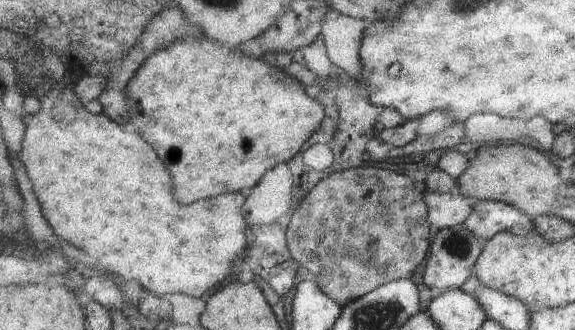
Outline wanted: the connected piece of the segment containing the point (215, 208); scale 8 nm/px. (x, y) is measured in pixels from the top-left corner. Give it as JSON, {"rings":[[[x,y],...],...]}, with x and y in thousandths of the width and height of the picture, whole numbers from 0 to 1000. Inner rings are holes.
{"rings":[[[120,203],[108,242],[70,303],[73,327],[64,342],[40,348],[47,391],[33,485],[59,552],[59,588],[73,618],[77,664],[113,733],[167,776],[174,812],[184,824],[237,848],[282,897],[292,885],[320,885],[341,903],[355,897],[393,842],[407,788],[430,758],[435,682],[423,652],[430,582],[393,588],[330,624],[310,618],[299,582],[299,539],[268,448],[247,412],[219,400],[179,339],[153,339],[130,282],[139,245],[137,218]],[[113,321],[132,327],[125,370],[104,367]]]}

